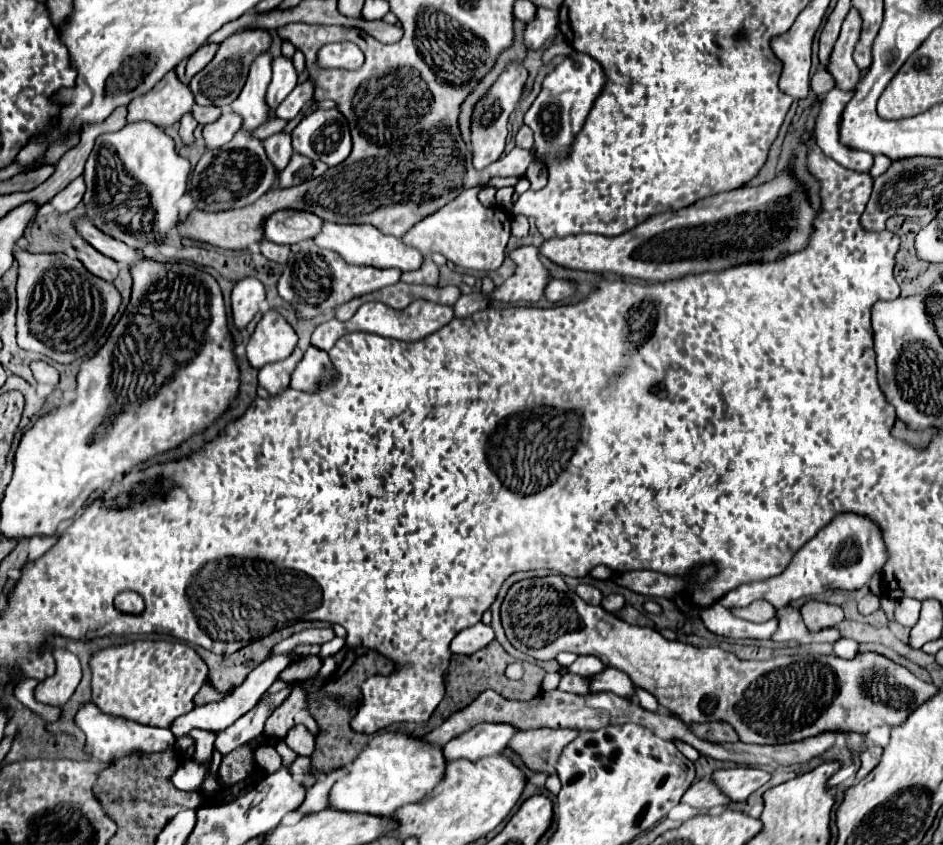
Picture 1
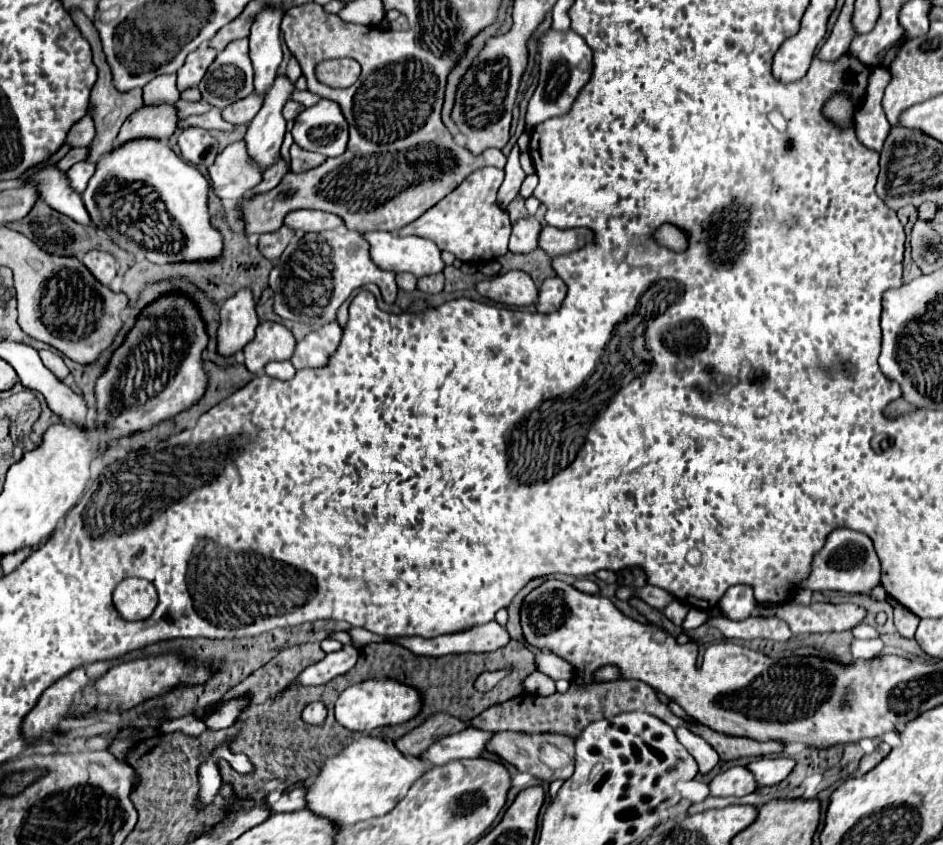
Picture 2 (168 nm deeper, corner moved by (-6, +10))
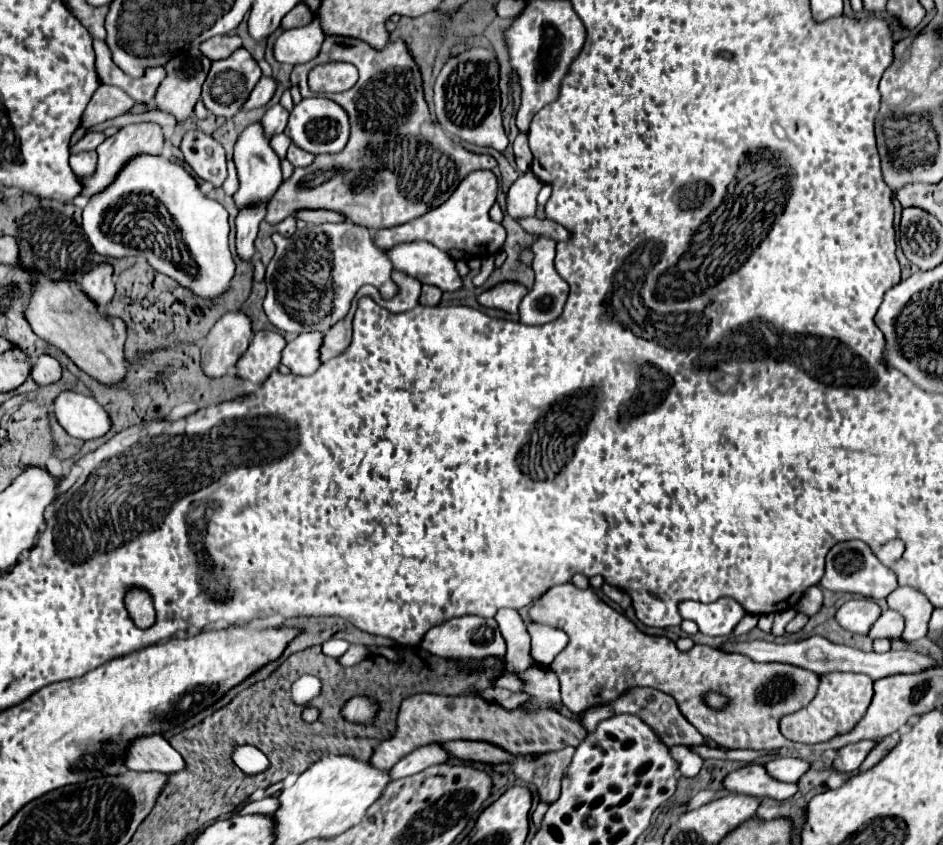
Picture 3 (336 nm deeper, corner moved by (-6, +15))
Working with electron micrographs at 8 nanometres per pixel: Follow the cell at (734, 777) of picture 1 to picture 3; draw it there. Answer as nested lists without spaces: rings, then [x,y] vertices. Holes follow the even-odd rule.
[[[779,756],[771,762],[765,764],[769,776],[773,776],[775,780],[781,782],[797,782],[809,768],[809,764],[801,758],[793,758],[793,756]]]

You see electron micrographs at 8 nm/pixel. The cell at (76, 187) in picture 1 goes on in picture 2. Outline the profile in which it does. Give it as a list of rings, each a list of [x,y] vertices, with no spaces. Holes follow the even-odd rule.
[[[91,161],[75,163],[75,165],[67,171],[67,175],[69,175],[69,179],[71,179],[71,187],[73,187],[77,193],[83,193],[83,189],[85,189],[87,183],[89,183],[89,179],[93,177],[93,173],[95,173],[95,163],[91,163]]]

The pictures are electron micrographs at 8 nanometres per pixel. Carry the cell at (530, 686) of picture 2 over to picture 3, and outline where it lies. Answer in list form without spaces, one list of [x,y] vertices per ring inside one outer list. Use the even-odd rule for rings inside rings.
[[[505,672],[505,674],[496,680],[494,687],[507,688],[507,690],[511,690],[511,692],[523,692],[525,682],[523,682],[517,674],[509,674],[509,672]]]

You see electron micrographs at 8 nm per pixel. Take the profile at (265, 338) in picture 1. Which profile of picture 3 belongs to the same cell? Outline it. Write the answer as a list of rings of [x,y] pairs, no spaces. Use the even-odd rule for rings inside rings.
[[[271,330],[255,332],[247,352],[237,362],[239,378],[247,378],[261,384],[279,366],[283,348],[285,338],[279,332]]]

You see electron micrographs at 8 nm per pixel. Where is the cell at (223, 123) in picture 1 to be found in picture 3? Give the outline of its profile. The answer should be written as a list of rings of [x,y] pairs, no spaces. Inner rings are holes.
[[[261,76],[261,80],[259,80],[259,82],[257,82],[257,86],[253,88],[251,96],[249,96],[249,98],[247,98],[247,102],[243,104],[243,108],[245,108],[245,110],[255,110],[255,108],[265,106],[265,104],[271,100],[271,96],[273,96],[275,88],[277,88],[277,84],[275,84],[275,80],[273,80],[273,78]]]

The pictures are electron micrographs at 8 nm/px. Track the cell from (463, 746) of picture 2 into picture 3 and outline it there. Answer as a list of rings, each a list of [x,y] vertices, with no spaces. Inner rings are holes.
[[[427,744],[423,748],[413,750],[409,756],[405,756],[403,760],[399,760],[393,768],[391,768],[391,780],[403,778],[403,776],[411,776],[417,774],[433,764],[443,764],[449,762],[451,754],[443,748],[443,744]]]

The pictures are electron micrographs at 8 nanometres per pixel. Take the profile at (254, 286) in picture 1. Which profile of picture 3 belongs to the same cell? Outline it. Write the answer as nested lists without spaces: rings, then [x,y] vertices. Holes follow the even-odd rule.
[[[241,310],[225,312],[201,346],[203,372],[211,378],[227,374],[227,370],[237,364],[241,354],[247,350],[251,338],[251,318],[247,318]]]

